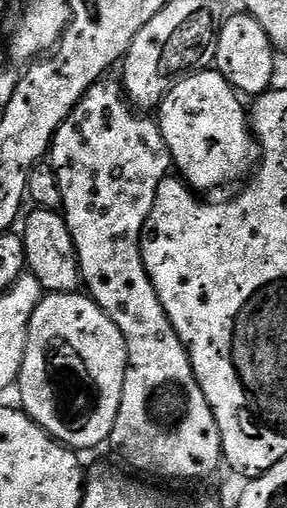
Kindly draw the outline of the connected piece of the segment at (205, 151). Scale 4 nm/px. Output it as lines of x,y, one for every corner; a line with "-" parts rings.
195,71
189,77
183,77
162,100
156,120
162,129
164,143
168,143
170,160
177,176
191,189
218,189
225,181
241,182
255,168
256,138
248,120
247,106
245,109
238,100
239,94
217,71

